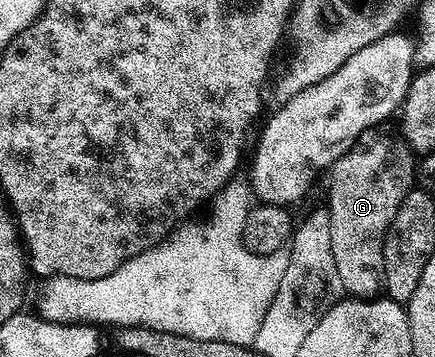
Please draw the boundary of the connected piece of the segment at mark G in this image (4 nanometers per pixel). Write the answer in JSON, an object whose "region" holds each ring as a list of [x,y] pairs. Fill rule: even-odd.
{"region":[[[373,129],[362,133],[356,144],[332,164],[327,176],[326,206],[330,213],[330,253],[334,253],[335,269],[338,270],[344,291],[355,298],[371,298],[381,290],[385,271],[384,238],[389,225],[394,221],[394,213],[398,213],[402,205],[402,197],[413,190],[418,179],[417,156],[395,130],[384,130],[388,129]]]}

